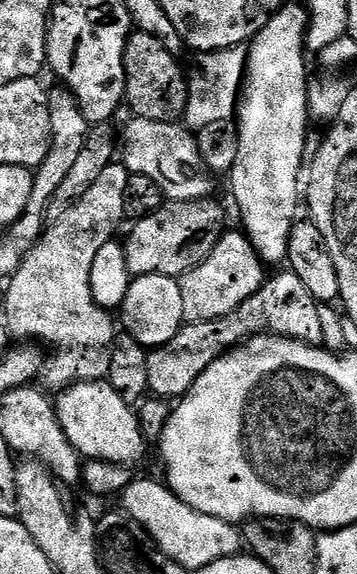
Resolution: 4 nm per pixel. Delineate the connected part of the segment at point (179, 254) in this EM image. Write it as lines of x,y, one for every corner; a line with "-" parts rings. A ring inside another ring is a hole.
215,198
195,199
194,201
165,202
159,211
153,215
146,216
145,219
137,219
131,224
132,232
124,243
126,253
126,263
128,265
129,276
138,275
170,275
179,277
187,271
192,271
214,253
214,245
224,236
226,224
224,224
224,207
220,203
215,203

